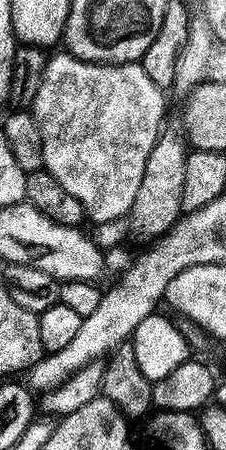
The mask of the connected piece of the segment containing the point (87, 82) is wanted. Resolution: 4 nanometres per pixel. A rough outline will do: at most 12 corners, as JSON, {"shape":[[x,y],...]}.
{"shape":[[52,54],[45,167],[92,224],[130,216],[168,96],[138,63]]}

